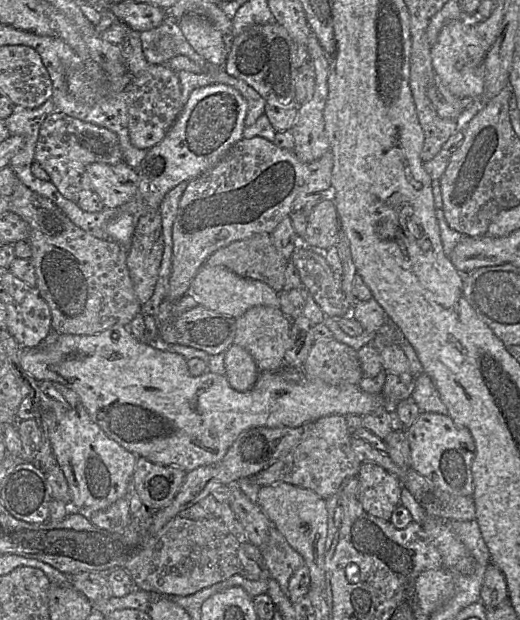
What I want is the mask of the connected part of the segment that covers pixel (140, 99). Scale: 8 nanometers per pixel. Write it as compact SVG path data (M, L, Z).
M165 64L149 65L141 73L132 75L124 91L130 141L135 147L148 150L166 136L183 109L178 74Z

